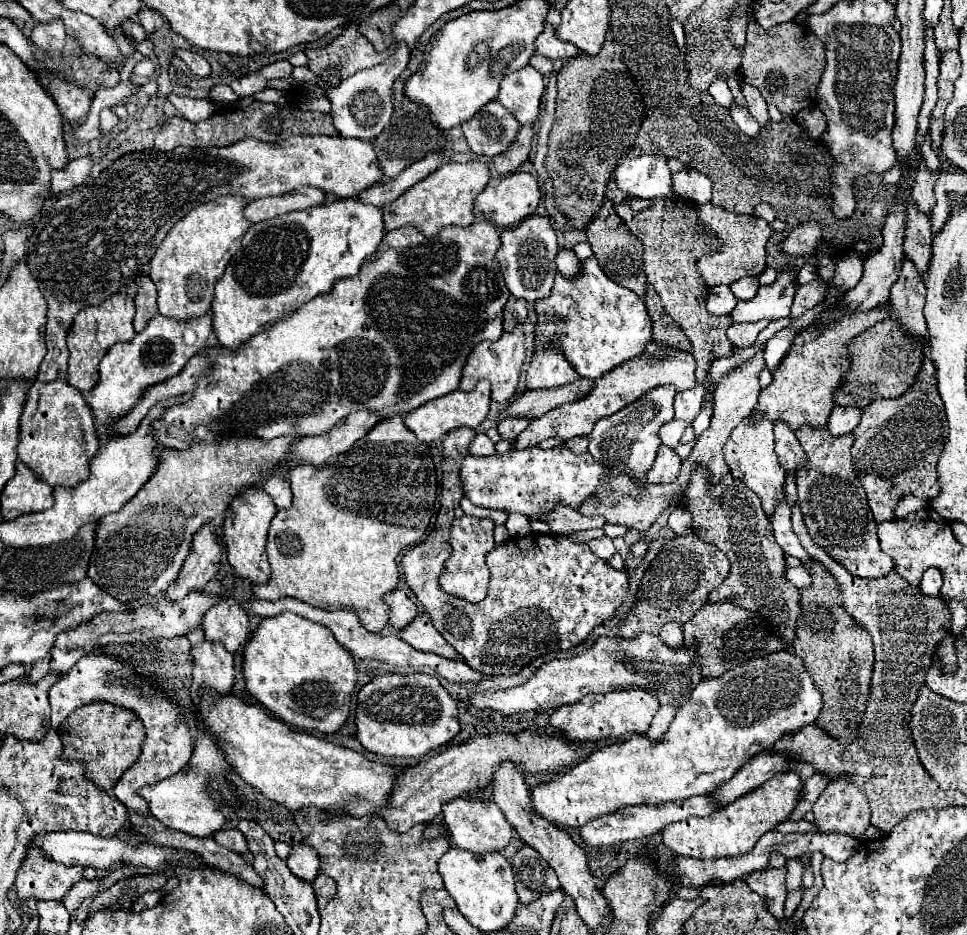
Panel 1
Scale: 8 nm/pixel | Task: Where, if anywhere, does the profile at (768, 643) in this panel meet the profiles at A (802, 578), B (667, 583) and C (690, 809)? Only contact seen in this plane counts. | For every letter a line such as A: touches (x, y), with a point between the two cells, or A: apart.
A: apart
B: touches (695, 612)
C: touches (744, 660)

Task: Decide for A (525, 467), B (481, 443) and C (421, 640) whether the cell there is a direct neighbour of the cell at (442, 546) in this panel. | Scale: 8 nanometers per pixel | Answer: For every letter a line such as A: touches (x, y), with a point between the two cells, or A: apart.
A: touches (459, 475)
B: touches (469, 444)
C: touches (442, 636)

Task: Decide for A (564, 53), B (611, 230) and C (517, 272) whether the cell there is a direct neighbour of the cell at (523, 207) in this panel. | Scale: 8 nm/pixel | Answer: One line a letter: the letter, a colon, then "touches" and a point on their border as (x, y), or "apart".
A: apart
B: apart
C: touches (517, 223)

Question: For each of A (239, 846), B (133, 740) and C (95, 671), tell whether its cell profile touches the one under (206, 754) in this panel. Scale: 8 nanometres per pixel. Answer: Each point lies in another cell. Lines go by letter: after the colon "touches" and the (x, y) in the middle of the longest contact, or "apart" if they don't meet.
A: touches (218, 830)
B: apart
C: touches (147, 785)

